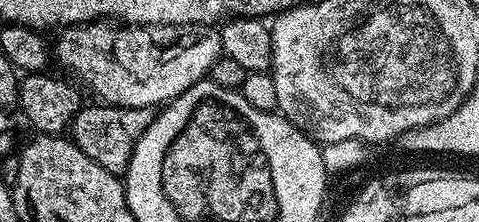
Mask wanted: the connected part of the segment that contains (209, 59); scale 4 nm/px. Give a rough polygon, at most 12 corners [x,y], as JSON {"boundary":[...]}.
{"boundary":[[77,23],[54,59],[97,100],[159,108],[209,78],[220,32]]}

